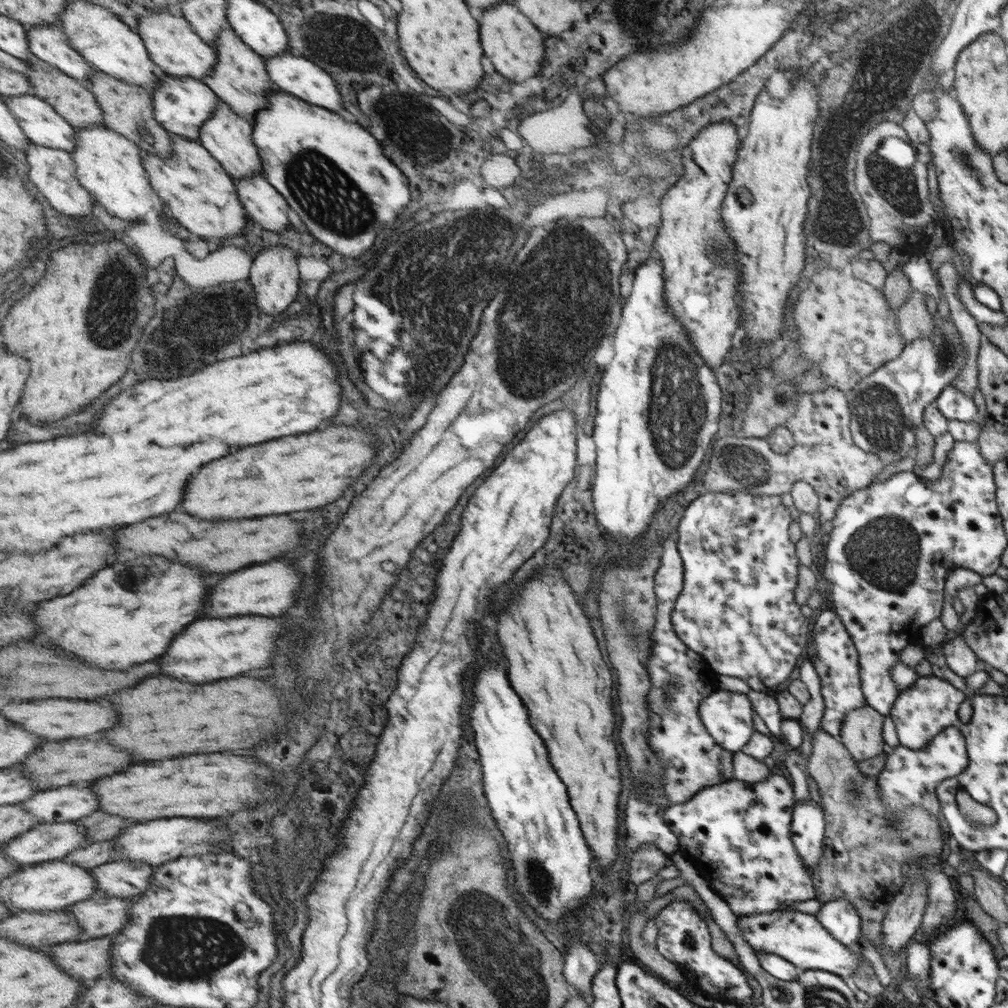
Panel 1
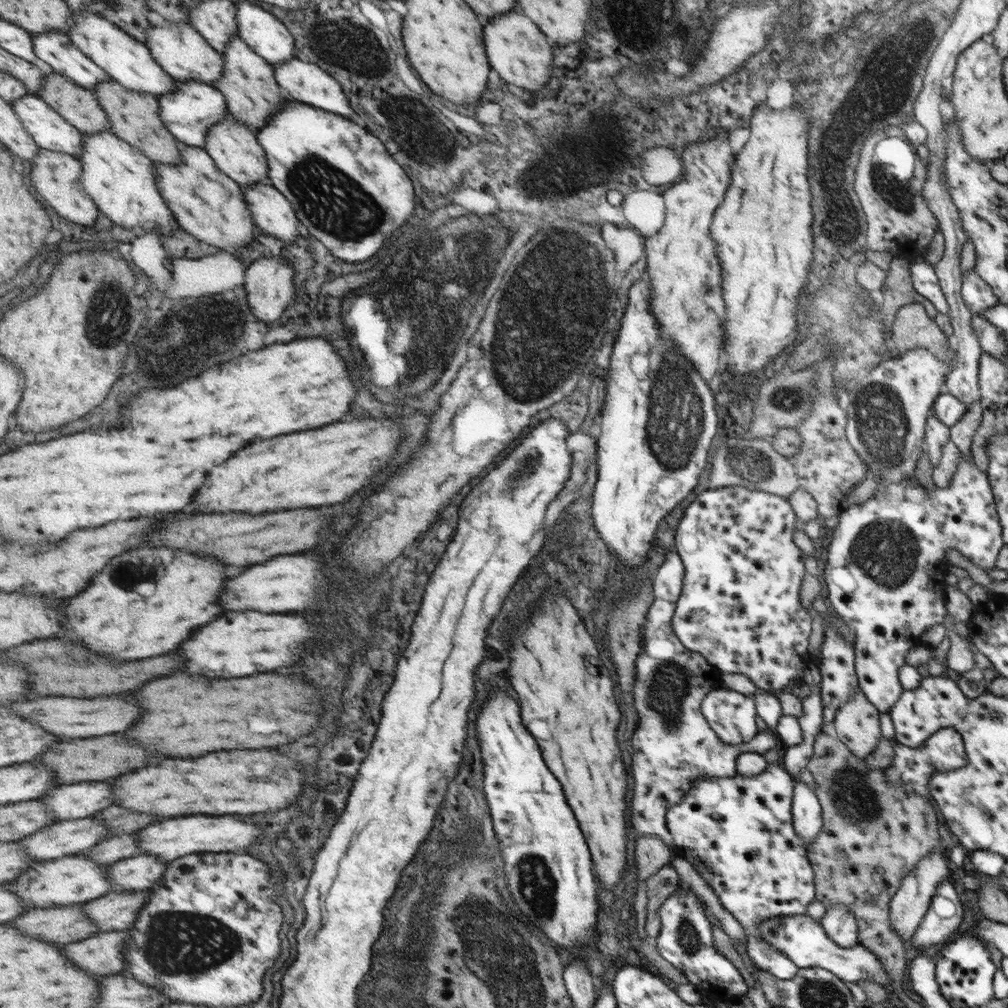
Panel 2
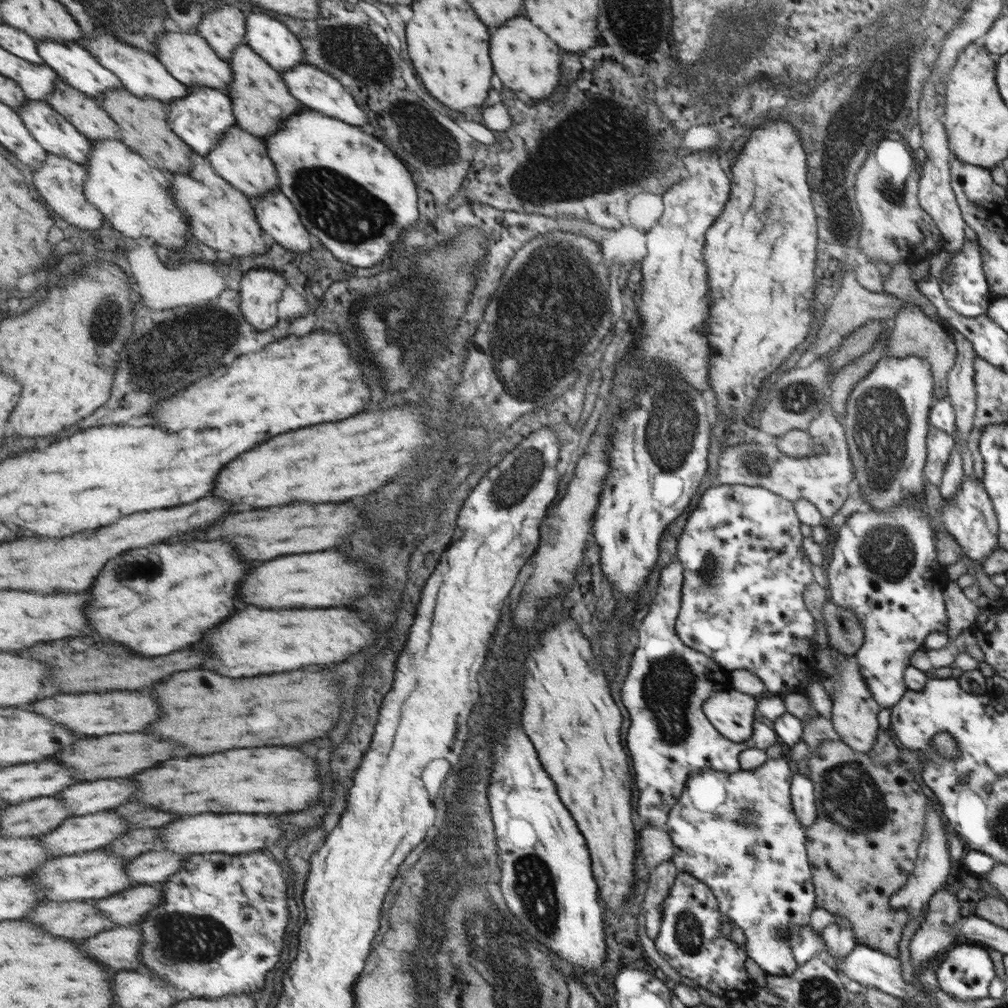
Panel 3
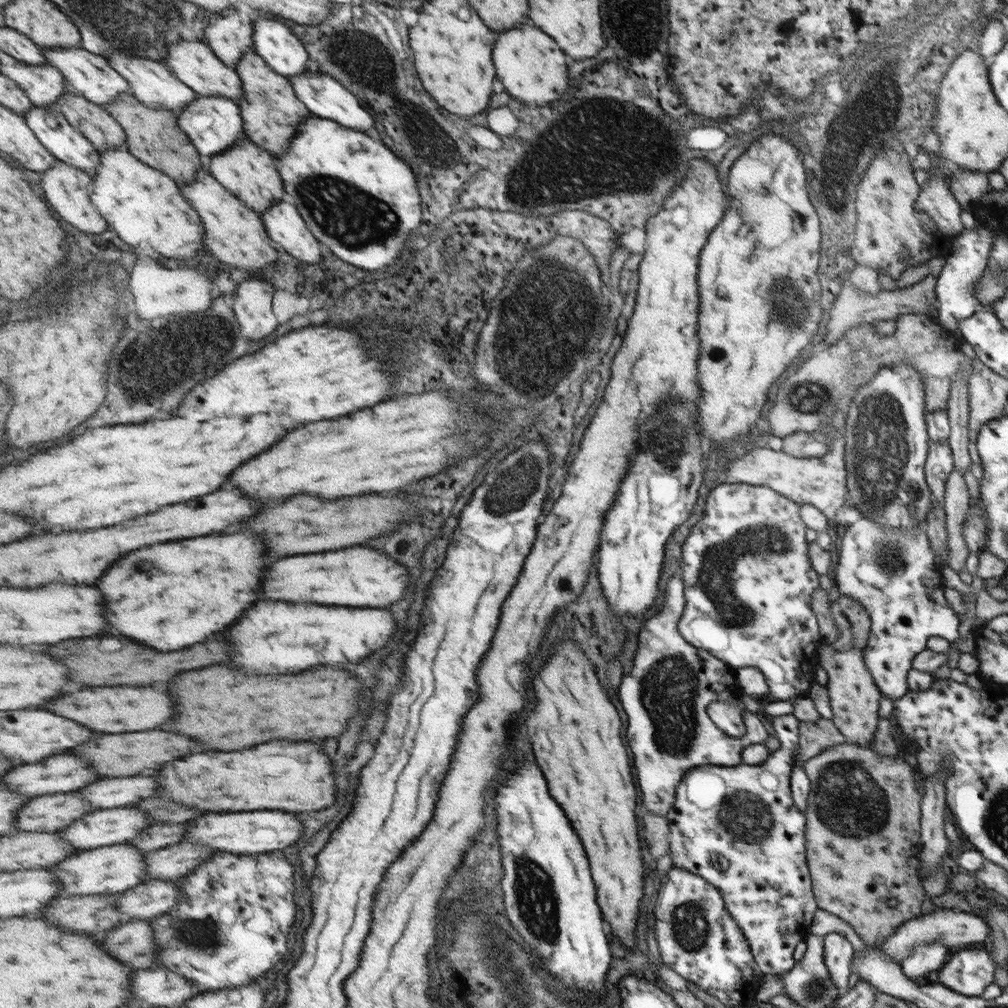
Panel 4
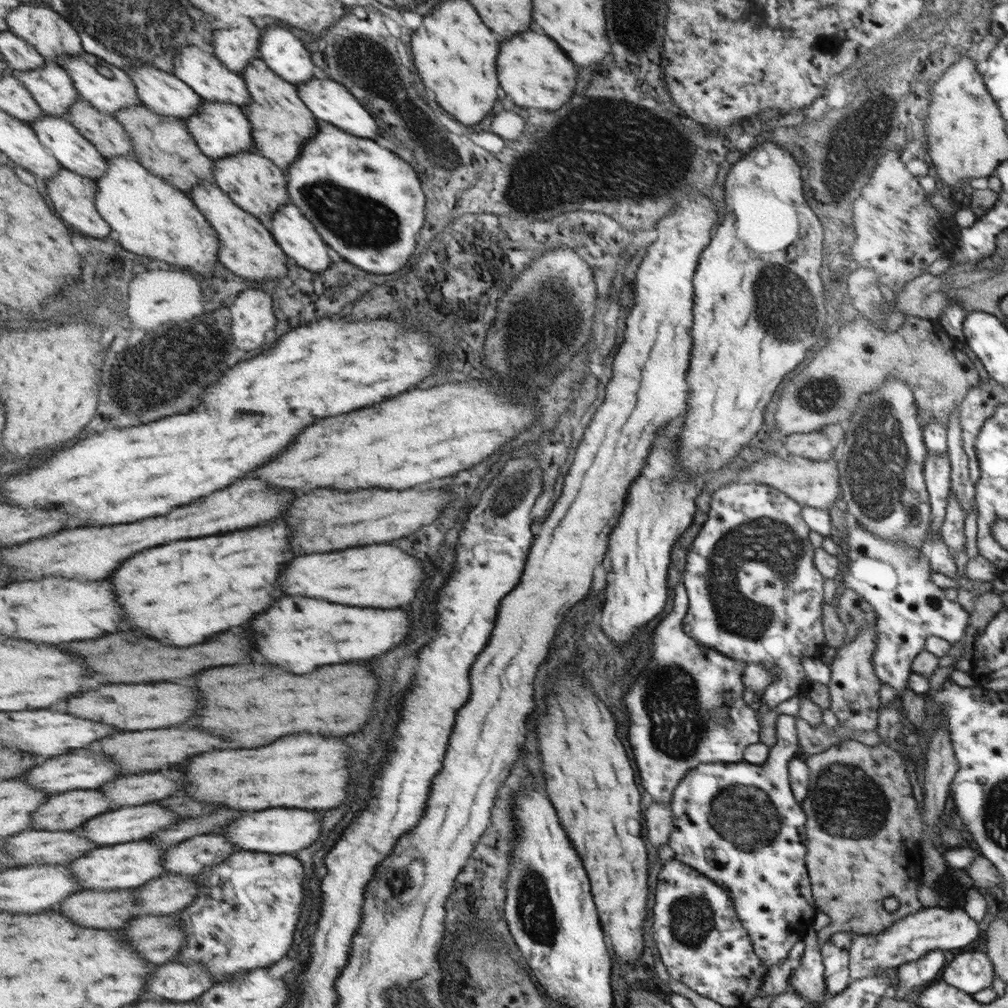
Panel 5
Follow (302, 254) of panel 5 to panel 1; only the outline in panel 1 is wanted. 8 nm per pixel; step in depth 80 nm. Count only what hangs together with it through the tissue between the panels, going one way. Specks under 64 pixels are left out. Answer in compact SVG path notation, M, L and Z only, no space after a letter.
M264 175L235 179L241 202L250 218L265 230L291 230L288 199Z

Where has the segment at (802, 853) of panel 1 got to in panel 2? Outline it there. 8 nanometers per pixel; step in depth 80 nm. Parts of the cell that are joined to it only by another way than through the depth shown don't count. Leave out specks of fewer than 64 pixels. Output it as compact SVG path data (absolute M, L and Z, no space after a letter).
M800 781L793 786L791 816L793 830L808 852L808 845L821 830L822 818L816 794Z

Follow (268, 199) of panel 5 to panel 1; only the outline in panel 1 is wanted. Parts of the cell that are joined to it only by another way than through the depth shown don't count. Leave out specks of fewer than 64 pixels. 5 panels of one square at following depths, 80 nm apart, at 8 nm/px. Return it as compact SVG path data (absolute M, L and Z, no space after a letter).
M221 101L213 116L204 124L199 141L233 178L263 175L264 160L261 159L260 150L252 135L254 128L255 126L244 116L237 114L230 104Z

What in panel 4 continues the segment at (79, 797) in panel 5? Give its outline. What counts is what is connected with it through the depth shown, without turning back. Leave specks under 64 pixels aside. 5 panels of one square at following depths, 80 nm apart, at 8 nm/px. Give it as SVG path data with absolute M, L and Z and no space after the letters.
M73 792L55 794L31 800L16 820L17 831L57 833L73 824L73 820L85 816L89 804L81 802L81 798Z

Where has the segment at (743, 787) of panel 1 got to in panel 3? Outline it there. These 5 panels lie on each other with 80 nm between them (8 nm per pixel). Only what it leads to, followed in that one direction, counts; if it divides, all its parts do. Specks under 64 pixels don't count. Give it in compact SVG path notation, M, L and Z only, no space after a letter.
M769 760L765 761L754 771L745 771L739 769L737 772L721 772L720 770L701 769L693 773L685 781L684 789L681 791L678 801L669 809L666 818L666 824L663 829L670 835L675 853L670 861L675 865L677 871L685 872L695 876L712 889L712 893L720 901L720 910L725 916L733 920L733 924L737 925L745 937L745 950L750 960L753 960L761 970L767 975L788 976L795 972L795 960L792 955L791 945L789 945L789 930L792 926L805 926L809 924L809 912L815 907L815 887L811 884L811 864L807 859L807 836L804 829L798 823L795 813L792 811L792 804L789 802L789 780L791 772L789 766L785 762L777 764L777 768L769 766Z

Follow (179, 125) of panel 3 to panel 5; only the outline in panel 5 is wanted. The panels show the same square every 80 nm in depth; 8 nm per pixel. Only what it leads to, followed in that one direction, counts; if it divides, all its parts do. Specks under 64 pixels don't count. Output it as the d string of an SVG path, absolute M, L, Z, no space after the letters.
M204 100L203 108L196 116L185 119L188 129L196 138L200 149L211 159L231 158L236 154L256 150L255 134L248 115L243 114L242 106L230 102Z

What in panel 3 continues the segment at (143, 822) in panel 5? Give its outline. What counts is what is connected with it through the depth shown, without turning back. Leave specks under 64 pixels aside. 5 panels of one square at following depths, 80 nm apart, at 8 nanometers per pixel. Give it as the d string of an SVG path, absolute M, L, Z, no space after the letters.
M115 812L69 818L55 830L44 834L44 845L57 857L91 852L111 845L125 836L127 824Z

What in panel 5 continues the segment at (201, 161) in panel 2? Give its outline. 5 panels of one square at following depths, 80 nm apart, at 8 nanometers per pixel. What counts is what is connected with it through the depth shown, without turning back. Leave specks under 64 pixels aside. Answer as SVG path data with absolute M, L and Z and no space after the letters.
M200 182L193 200L203 211L220 237L220 262L235 274L255 285L265 280L279 281L288 276L288 254L281 248L272 232L249 211L243 210L225 191L212 182Z

